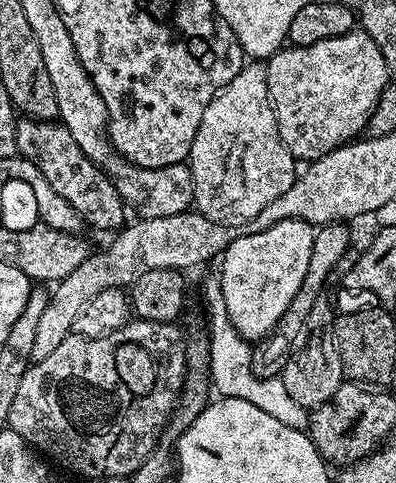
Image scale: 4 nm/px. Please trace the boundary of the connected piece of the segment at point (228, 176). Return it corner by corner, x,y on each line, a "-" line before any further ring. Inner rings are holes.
248,62
225,85
218,95
209,101
205,109
205,117
201,117
201,125
197,129
197,137
193,137
193,145
189,156
191,176
195,182
194,206
204,213
219,213
230,207
244,207
247,213
258,213
269,201
281,197
289,185
297,178
297,161
287,151
287,147
279,136
279,120
275,118
275,109
271,106
271,93
267,88
267,68
262,62

